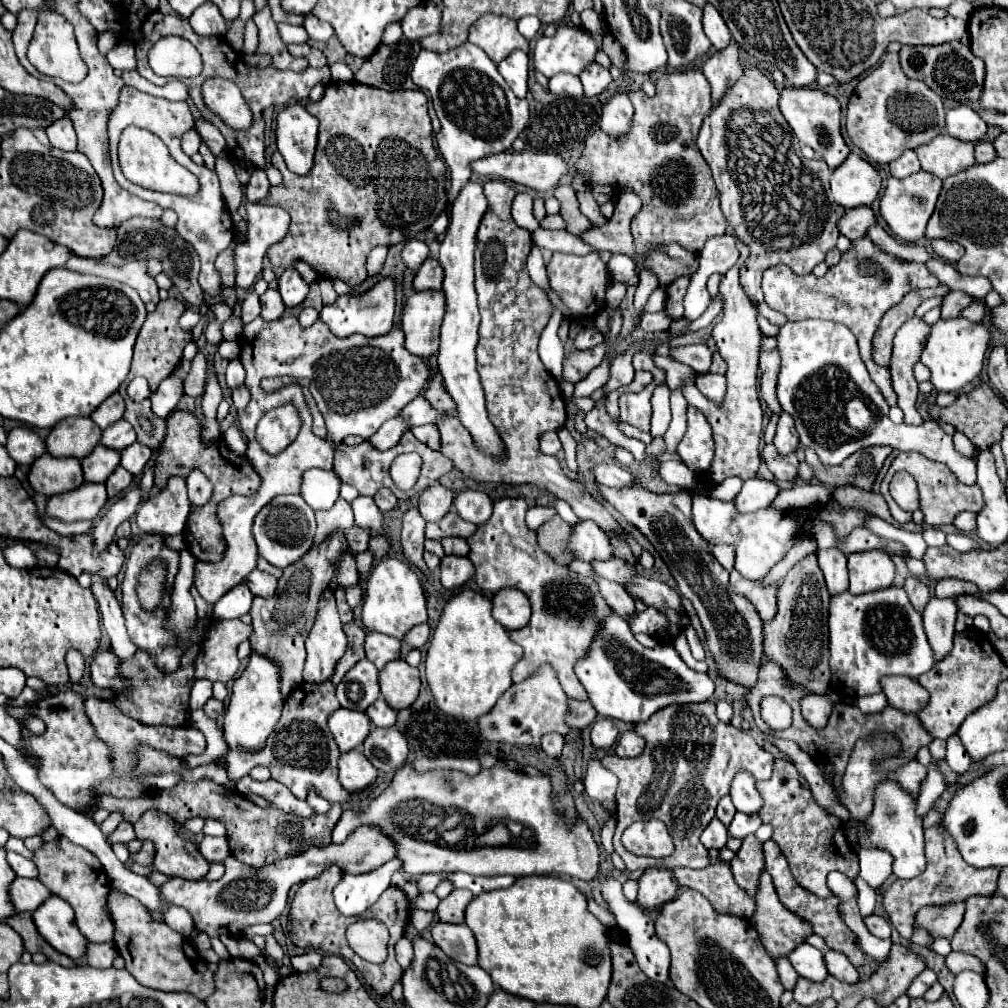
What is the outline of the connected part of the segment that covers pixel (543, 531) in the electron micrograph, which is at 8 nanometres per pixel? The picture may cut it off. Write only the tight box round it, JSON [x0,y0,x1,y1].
[537,514,575,564]

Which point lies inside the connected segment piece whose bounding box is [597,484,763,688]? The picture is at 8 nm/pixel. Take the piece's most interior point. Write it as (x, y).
(734, 632)

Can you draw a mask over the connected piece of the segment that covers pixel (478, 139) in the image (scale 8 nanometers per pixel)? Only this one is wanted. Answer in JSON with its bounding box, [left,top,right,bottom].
[411,42,527,202]

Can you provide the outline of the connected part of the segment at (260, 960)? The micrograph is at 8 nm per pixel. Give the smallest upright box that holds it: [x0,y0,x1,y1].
[252,956,280,985]

